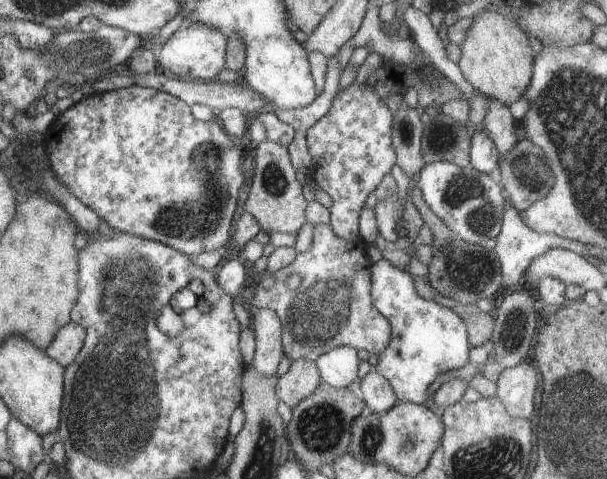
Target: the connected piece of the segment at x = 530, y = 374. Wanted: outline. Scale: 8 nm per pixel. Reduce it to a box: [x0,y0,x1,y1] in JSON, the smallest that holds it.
[496,359,538,419]

